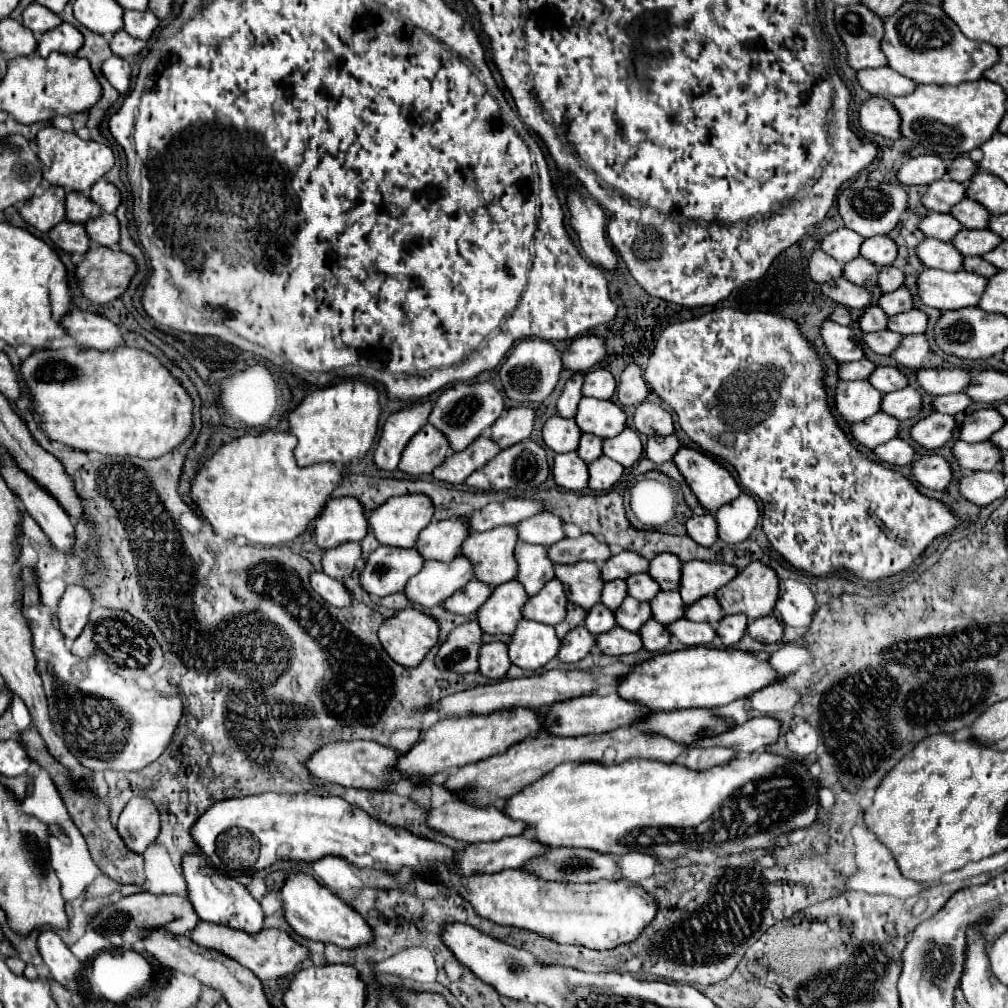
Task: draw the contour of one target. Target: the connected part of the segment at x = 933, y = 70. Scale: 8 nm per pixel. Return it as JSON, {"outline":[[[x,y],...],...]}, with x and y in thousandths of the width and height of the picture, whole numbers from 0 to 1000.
{"outline":[[[897,3],[887,15],[883,15],[877,23],[877,39],[875,39],[875,51],[881,57],[881,64],[889,68],[891,72],[907,78],[909,82],[929,82],[929,84],[952,84],[956,80],[970,80],[974,78],[976,70],[982,68],[992,61],[992,53],[988,47],[982,43],[972,43],[972,41],[962,41],[952,27],[940,19],[937,9],[933,5],[923,5],[923,3]]]}

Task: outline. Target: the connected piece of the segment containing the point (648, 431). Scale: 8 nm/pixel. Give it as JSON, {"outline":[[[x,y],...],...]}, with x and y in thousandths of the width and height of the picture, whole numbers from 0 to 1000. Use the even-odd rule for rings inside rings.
{"outline":[[[639,398],[631,404],[629,422],[635,430],[639,430],[643,434],[669,430],[669,416],[667,416],[665,408],[661,408],[657,402],[645,400],[645,398]]]}

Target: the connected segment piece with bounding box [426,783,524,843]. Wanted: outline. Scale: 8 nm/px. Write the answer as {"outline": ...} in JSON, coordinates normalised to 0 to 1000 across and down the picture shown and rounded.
{"outline":[[[434,777],[427,778],[427,783],[429,786],[428,803],[425,805],[423,820],[427,820],[429,824],[435,824],[438,828],[444,828],[444,830],[450,830],[450,832],[462,834],[462,836],[492,834],[492,832],[500,832],[500,830],[508,830],[508,828],[518,828],[520,826],[520,816],[502,813],[502,809],[496,803],[492,803],[492,801],[474,803],[474,801],[464,801],[462,797],[452,797],[452,795],[449,795],[452,792]]]}

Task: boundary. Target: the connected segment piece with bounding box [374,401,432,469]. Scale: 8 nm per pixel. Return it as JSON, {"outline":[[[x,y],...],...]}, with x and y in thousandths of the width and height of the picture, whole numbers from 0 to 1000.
{"outline":[[[409,400],[385,414],[379,426],[375,445],[371,447],[371,457],[377,465],[393,465],[397,451],[405,438],[425,420],[429,410],[429,400]]]}

